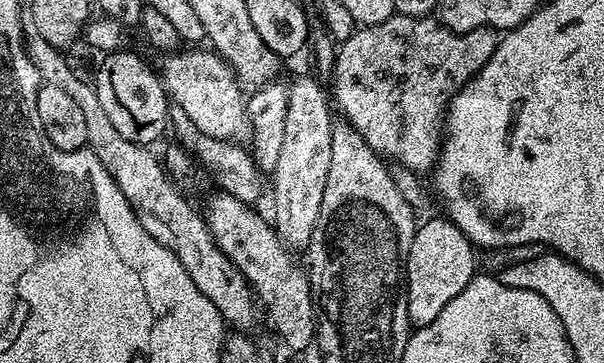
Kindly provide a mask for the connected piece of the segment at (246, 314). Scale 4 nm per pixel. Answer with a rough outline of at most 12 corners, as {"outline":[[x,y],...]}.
{"outline":[[32,35],[41,82],[62,87],[87,148],[142,227],[186,267],[233,330],[256,321],[251,285],[151,148],[110,123],[95,84]]}

